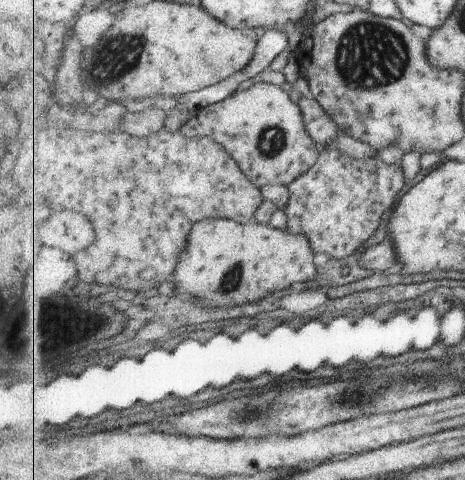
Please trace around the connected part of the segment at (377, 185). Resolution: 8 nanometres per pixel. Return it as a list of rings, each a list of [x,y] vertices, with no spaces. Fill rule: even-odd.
[[[321,148],[315,166],[289,186],[289,202],[284,210],[288,218],[287,232],[305,234],[311,240],[311,248],[315,252],[323,252],[331,259],[349,258],[377,234],[383,216],[391,212],[403,188],[405,172],[399,164],[385,164],[378,156],[369,160],[357,160],[337,148]]]

